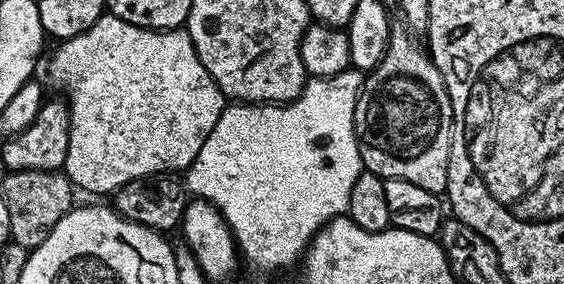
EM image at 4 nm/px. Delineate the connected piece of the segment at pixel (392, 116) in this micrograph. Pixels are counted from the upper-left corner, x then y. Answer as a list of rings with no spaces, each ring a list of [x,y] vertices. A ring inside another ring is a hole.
[[[395,24],[391,28],[384,59],[365,74],[362,90],[358,93],[354,130],[365,172],[383,179],[404,179],[408,183],[416,183],[416,187],[424,187],[424,191],[442,195],[448,183],[448,159],[454,130],[452,99],[434,60],[423,42],[421,45],[417,40],[421,41],[405,24]]]

